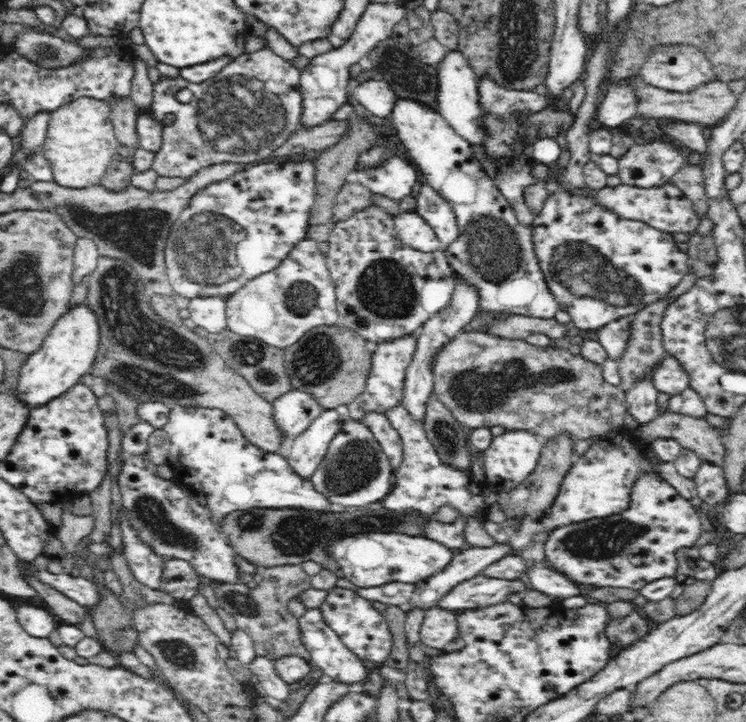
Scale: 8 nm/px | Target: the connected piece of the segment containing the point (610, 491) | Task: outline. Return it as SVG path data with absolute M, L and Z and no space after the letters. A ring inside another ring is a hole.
M622 426L606 435L596 438L582 456L577 456L570 471L563 479L560 493L556 496L550 514L544 516L548 530L558 530L564 526L574 526L578 522L597 521L616 517L626 511L631 504L631 490L635 480L644 472L662 476L684 499L697 498L694 480L681 476L671 462L660 461L653 464L644 451L645 446L632 437L631 429Z

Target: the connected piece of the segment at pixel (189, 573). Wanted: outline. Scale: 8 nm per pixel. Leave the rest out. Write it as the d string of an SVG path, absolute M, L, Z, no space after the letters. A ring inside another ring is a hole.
M166 559L161 588L171 594L176 601L190 601L195 594L202 593L201 586L206 583L194 567L184 560Z

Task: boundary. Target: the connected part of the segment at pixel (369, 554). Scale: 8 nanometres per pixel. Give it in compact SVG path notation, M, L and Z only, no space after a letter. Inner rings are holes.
M396 532L354 534L353 537L338 538L336 542L330 542L328 553L329 557L333 558L338 563L339 568L343 570L345 578L358 588L374 588L388 584L388 582L415 584L415 582L432 577L433 574L440 573L454 556L451 549L438 542L423 538L423 536L407 536L406 534L396 534Z

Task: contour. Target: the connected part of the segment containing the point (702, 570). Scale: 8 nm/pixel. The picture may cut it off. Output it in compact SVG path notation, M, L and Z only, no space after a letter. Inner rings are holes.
M692 547L682 549L676 555L678 568L674 577L679 585L687 587L700 582L700 580L711 582L719 573L718 567L715 564L700 557L698 549Z

